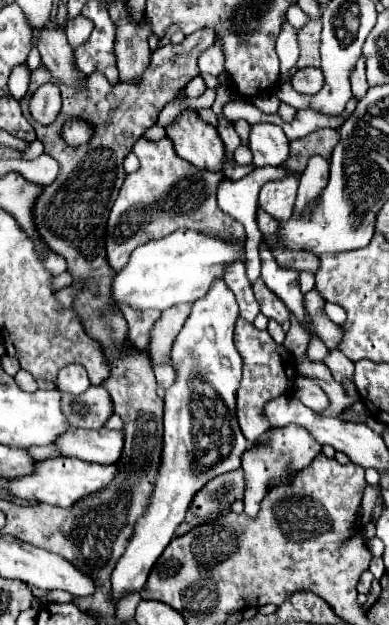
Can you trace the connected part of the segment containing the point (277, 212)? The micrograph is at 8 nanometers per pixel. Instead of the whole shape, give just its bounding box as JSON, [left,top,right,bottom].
[259,180,299,222]

